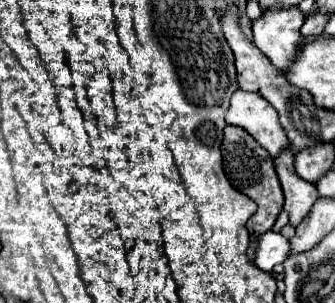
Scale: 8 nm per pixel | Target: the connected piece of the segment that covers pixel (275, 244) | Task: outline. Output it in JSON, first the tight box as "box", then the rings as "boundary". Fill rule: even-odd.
{"box":[255,230,291,272],"boundary":[[[269,230],[259,236],[257,252],[255,252],[255,266],[263,272],[271,272],[273,266],[285,262],[289,254],[291,254],[289,240]]]}

